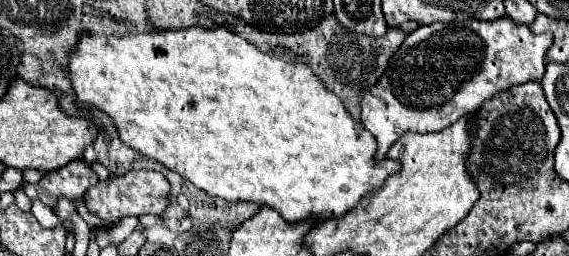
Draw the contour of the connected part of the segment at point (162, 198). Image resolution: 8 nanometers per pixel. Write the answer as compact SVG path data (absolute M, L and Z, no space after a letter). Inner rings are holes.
M134 170L134 172L128 172L124 176L116 176L108 182L96 184L94 188L90 188L86 192L84 202L86 202L86 208L94 216L98 216L110 224L116 224L120 218L126 218L126 216L162 214L164 208L168 206L168 192L170 192L170 184L160 172Z

